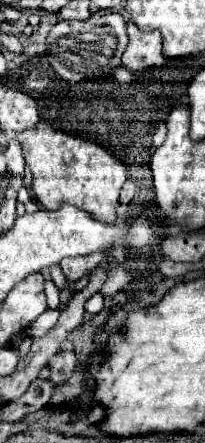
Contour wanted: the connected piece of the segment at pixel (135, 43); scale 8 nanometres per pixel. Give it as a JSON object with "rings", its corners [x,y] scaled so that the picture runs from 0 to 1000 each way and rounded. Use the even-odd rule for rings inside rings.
{"rings":[[[624,52],[634,97],[595,124],[595,147],[634,160],[693,160],[722,151],[780,151],[800,142],[790,84],[771,70],[702,74],[654,52]]]}

